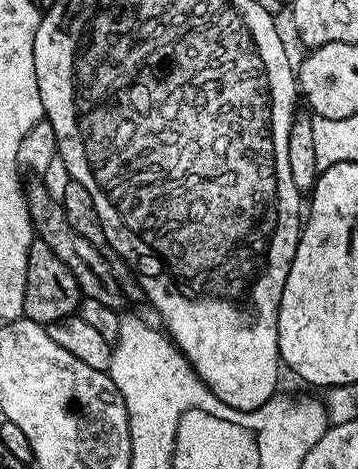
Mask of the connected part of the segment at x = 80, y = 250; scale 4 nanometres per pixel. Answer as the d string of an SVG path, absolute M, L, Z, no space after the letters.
M33 180L30 186L28 183L27 199L36 237L43 244L47 244L47 248L51 248L51 252L55 252L55 256L59 256L59 260L67 264L67 268L71 268L75 280L81 285L82 295L91 300L99 300L99 304L107 304L107 308L120 311L121 305L126 305L127 299L115 280L115 272L111 272L107 260L103 260L101 253L83 236L79 236L75 228L71 228L65 209L58 199L51 196L51 192L47 192L44 181Z

